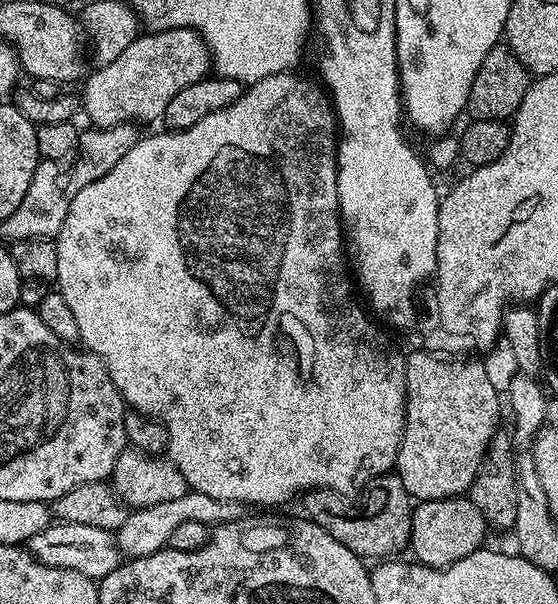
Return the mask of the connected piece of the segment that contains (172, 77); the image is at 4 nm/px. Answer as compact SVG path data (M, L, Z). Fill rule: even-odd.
M171 29L161 33L145 32L114 63L106 63L93 68L82 82L84 101L82 97L82 113L88 116L87 124L97 129L141 123L140 121L157 121L163 118L170 99L182 91L182 87L190 87L190 83L198 83L203 77L209 76L212 69L212 57L204 40L192 29Z

